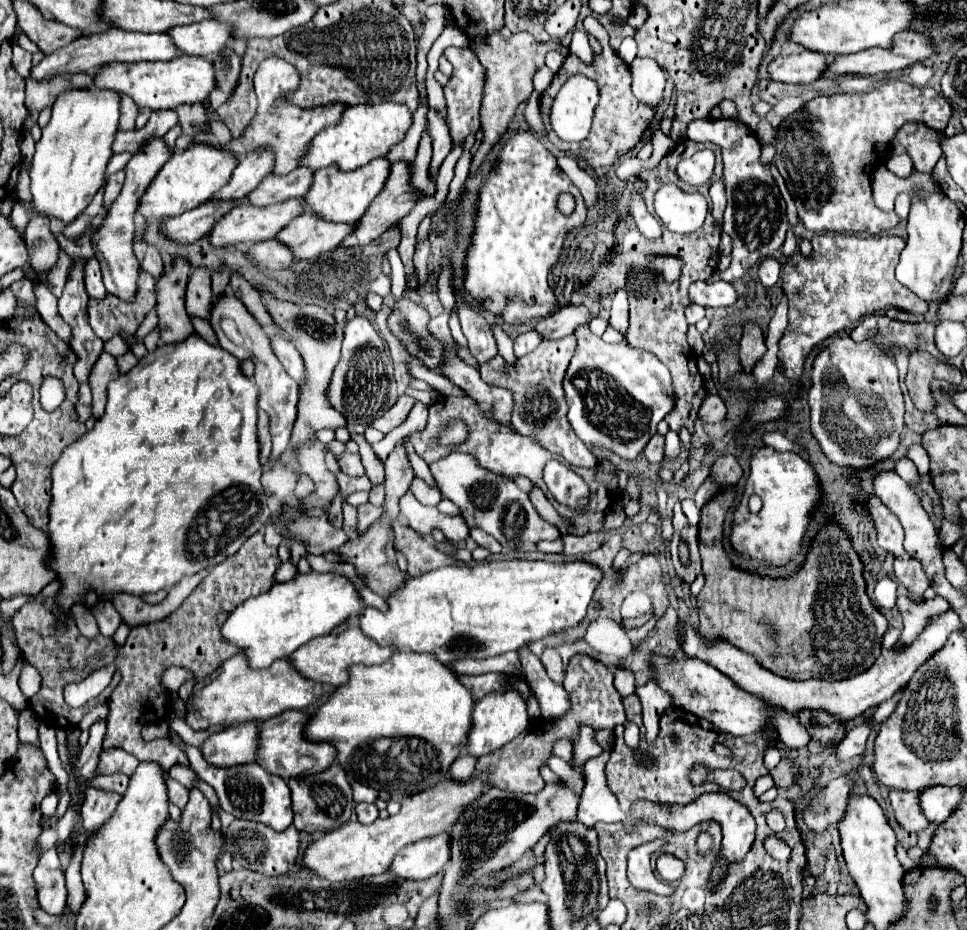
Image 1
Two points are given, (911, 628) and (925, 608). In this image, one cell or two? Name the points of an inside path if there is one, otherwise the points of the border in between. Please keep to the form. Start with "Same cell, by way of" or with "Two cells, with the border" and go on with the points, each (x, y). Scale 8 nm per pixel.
Same cell, by way of (918, 618)

